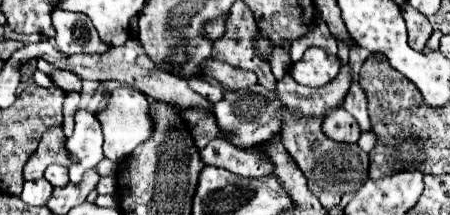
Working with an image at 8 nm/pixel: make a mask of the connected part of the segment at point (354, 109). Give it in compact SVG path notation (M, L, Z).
M352 83L342 107L358 121L360 131L370 131L372 129L370 115L368 115L368 109L366 109L366 95L364 95L364 91L358 83Z

